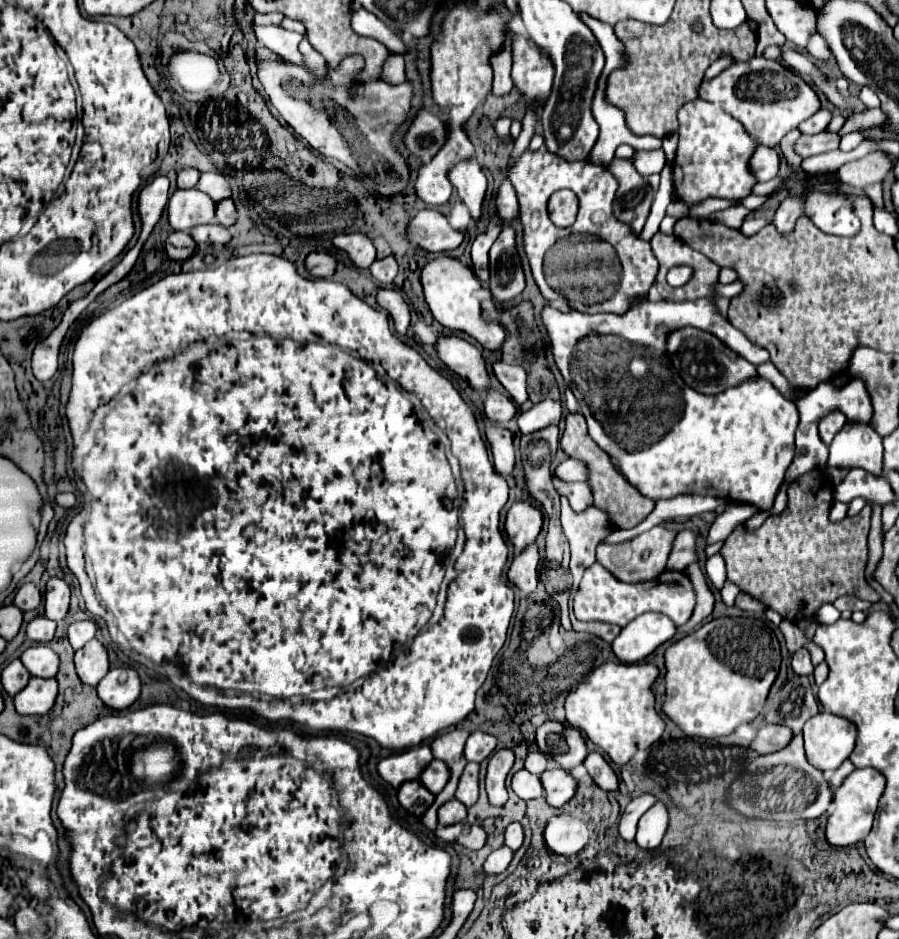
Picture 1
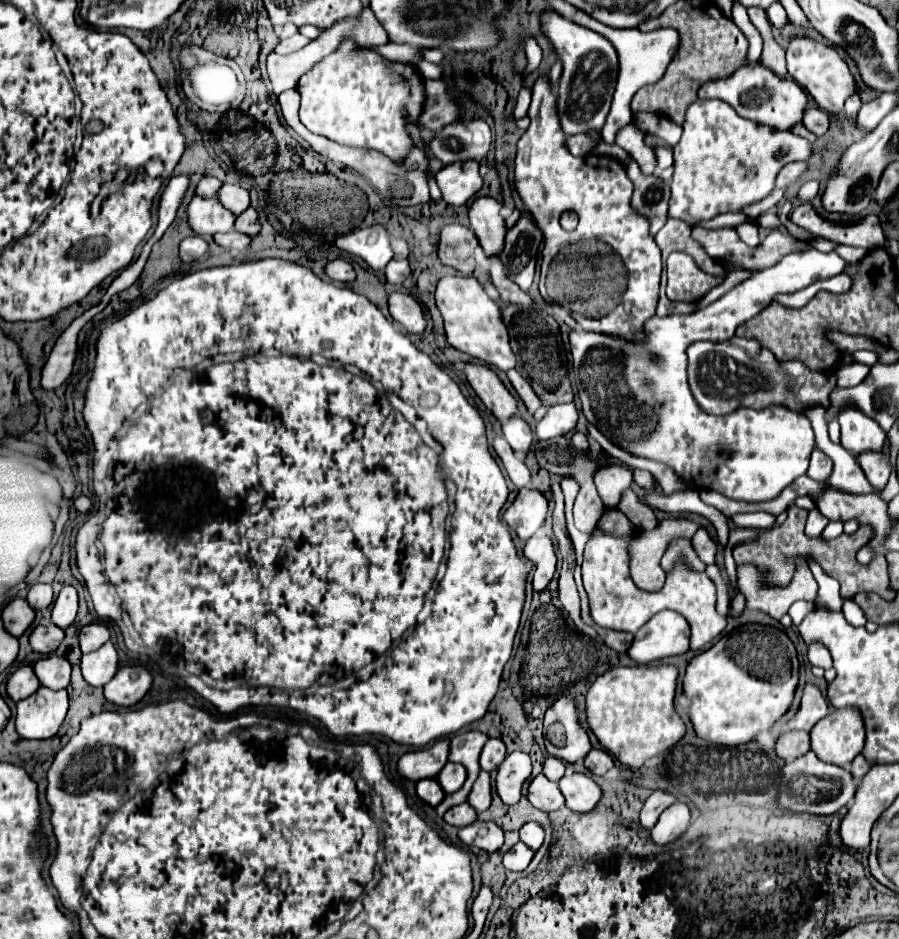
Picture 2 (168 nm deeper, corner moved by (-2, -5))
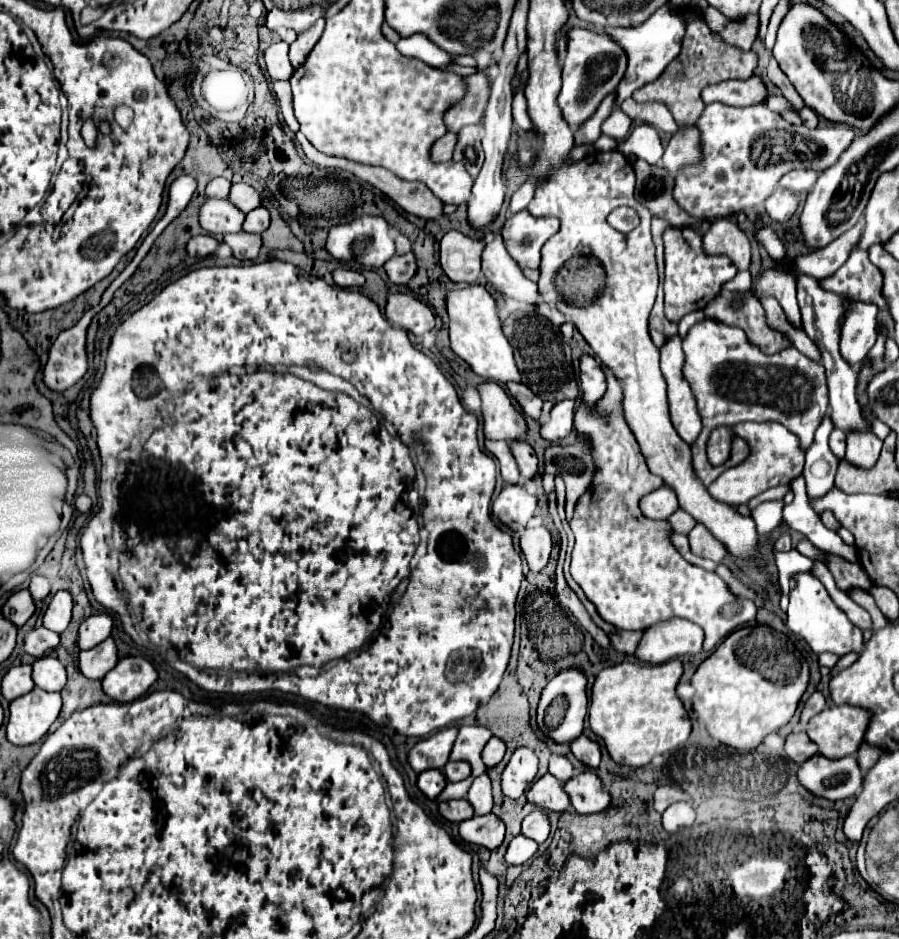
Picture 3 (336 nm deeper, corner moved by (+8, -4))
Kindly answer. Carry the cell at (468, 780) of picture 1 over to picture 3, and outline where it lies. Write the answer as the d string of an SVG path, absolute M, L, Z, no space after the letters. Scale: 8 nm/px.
M486 773L474 779L466 799L474 807L476 815L486 815L492 811L492 787L490 787L490 777Z

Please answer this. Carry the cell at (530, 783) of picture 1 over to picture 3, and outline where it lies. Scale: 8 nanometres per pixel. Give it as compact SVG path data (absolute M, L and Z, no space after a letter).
M542 775L540 779L534 781L534 785L526 791L528 803L534 803L540 809L546 811L568 811L572 809L568 795L564 795L562 785L550 775Z

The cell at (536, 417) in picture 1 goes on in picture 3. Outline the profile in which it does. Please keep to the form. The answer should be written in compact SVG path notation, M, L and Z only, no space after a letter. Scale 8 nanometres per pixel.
M574 401L556 403L550 411L550 419L540 425L540 435L550 443L564 439L572 431L572 411Z

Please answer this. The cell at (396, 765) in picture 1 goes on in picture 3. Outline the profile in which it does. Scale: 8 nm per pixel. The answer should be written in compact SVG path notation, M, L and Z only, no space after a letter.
M448 727L442 729L422 741L418 741L410 751L408 751L408 763L416 773L428 771L428 769L442 769L444 763L448 761L450 749L454 745L458 729Z

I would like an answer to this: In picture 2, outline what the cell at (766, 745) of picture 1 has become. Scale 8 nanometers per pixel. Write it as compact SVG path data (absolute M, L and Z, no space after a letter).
M788 732L782 734L776 742L776 754L786 762L792 762L804 756L810 750L810 734L806 732Z

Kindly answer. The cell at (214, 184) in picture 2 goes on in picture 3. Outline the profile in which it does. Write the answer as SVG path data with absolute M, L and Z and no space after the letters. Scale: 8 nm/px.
M214 177L214 179L208 181L208 185L206 185L206 197L226 199L230 185L232 185L232 183L230 183L228 179L224 179L224 177Z

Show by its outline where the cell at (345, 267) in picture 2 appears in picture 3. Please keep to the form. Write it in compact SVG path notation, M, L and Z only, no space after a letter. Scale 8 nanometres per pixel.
M334 269L332 279L338 287L358 287L364 285L364 275L352 269Z

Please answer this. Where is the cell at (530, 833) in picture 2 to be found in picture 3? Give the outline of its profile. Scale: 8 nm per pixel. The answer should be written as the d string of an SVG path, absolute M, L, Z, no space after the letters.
M536 809L528 817L524 817L524 821L522 821L522 835L524 837L528 837L528 839L532 837L536 843L544 843L548 833L550 833L550 823L548 823L546 811Z

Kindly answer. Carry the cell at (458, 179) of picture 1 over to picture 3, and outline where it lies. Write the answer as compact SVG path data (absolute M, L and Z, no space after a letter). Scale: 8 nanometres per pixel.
M492 233L494 239L484 245L482 251L482 273L494 287L500 287L508 297L522 301L526 305L536 305L540 301L536 283L526 279L516 261L504 249L502 237Z

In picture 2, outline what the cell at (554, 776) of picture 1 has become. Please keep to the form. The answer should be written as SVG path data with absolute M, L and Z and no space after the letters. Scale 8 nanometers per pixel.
M568 772L560 780L560 790L566 798L566 806L574 812L590 812L602 798L602 788L588 774L578 772Z

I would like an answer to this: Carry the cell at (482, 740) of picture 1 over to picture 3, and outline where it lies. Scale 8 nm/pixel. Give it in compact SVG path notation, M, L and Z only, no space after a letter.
M492 737L492 739L486 743L484 751L482 751L484 765L490 769L490 767L494 767L496 763L500 763L502 757L504 757L504 751L506 751L506 745L504 745L498 737Z

